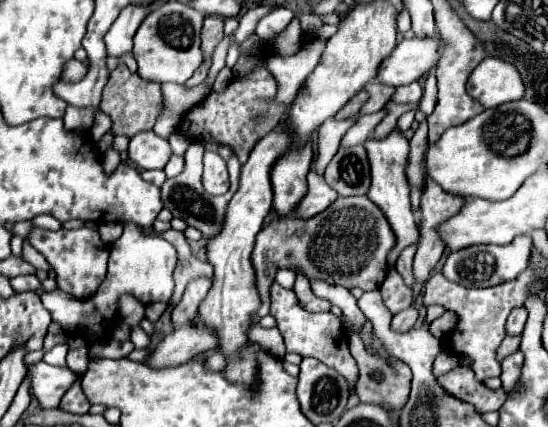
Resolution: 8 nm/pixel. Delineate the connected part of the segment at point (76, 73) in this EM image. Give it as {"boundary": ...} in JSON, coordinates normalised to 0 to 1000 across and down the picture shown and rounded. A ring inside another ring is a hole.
{"boundary":[[[130,141],[122,145],[119,155],[119,173],[115,173],[115,187],[144,187],[155,178],[155,159],[159,159],[159,145],[144,145],[144,141]]]}

